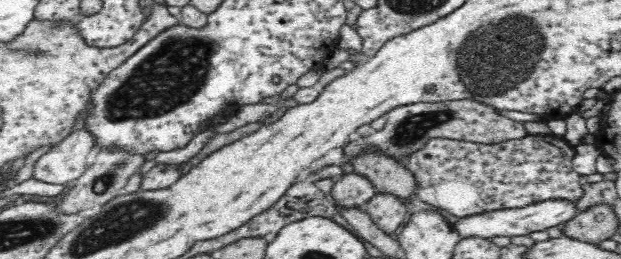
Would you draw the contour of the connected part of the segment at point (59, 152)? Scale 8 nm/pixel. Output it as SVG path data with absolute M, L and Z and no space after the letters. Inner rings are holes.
M85 127L73 131L38 158L34 164L33 178L48 184L63 185L80 178L88 168L86 158L94 145L95 138Z

